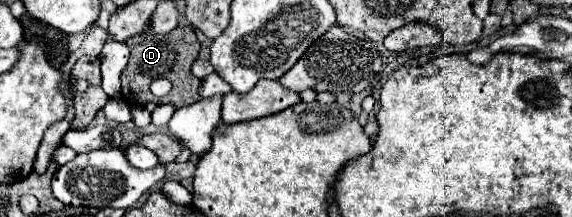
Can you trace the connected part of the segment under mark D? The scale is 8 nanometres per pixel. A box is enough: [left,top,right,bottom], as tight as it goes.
[121,25,203,109]

